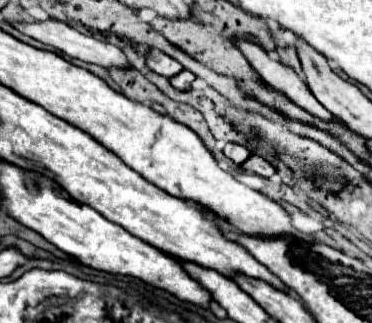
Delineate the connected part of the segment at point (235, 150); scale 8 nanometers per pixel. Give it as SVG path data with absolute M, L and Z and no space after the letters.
M227 144L227 146L223 148L223 154L225 154L229 160L233 160L235 164L243 164L243 162L251 156L251 152L249 152L245 146L239 146L239 144Z

